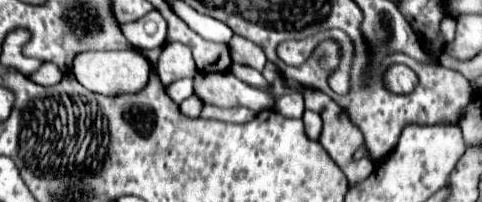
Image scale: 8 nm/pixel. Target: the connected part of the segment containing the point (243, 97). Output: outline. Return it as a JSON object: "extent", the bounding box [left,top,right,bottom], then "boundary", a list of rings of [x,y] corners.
{"extent":[194,71,312,113],"boundary":[[[230,71],[226,73],[198,73],[194,77],[194,93],[206,103],[206,105],[218,105],[218,107],[248,107],[256,113],[264,111],[264,109],[272,109],[274,103],[282,97],[282,95],[288,95],[288,93],[302,93],[304,91],[310,91],[312,87],[306,87],[302,83],[298,83],[296,79],[284,79],[284,77],[278,77],[274,83],[268,85],[268,89],[252,89],[252,85],[240,81],[238,77],[232,77]]]}

